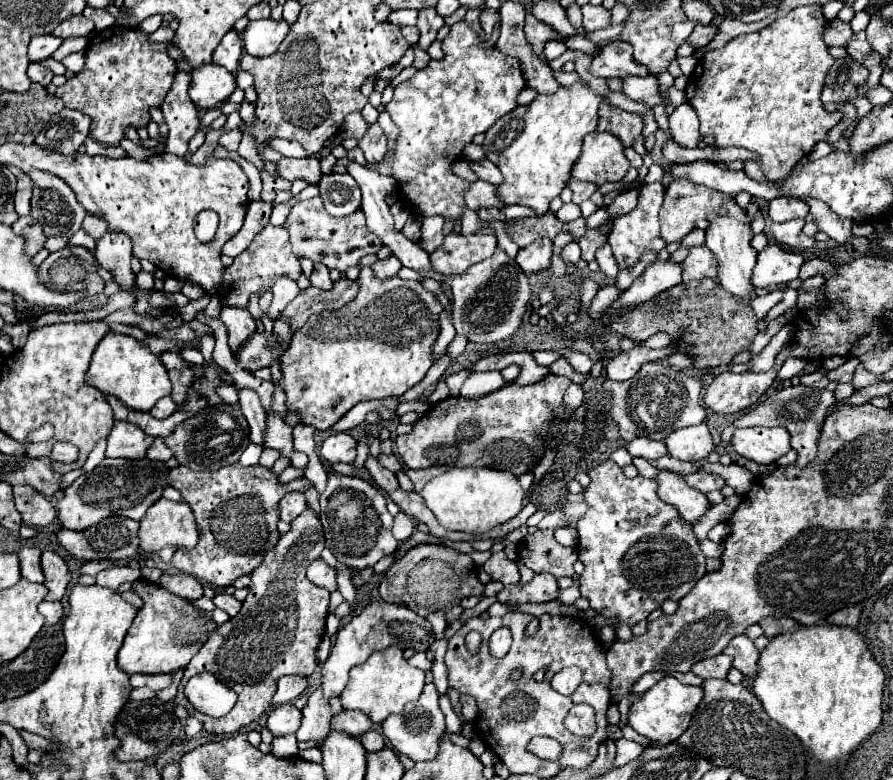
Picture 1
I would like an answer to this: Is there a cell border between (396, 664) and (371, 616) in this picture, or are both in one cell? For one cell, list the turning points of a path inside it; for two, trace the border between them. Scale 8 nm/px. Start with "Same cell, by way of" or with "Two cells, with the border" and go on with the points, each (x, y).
Two cells, with the border (340, 697), (349, 683), (350, 671), (355, 666), (364, 664), (373, 652), (394, 645), (404, 649)

